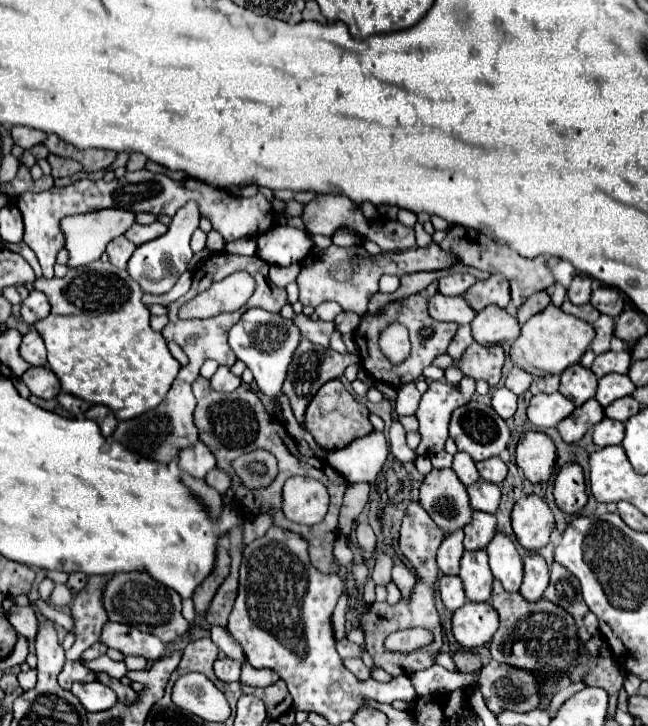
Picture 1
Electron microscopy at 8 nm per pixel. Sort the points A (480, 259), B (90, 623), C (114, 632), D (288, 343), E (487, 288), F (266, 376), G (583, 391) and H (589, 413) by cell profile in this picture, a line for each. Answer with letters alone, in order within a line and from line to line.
A
B
C
D F
E
G
H

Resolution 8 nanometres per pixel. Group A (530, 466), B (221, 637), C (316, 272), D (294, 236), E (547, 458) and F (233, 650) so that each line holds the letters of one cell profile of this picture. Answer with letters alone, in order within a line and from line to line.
A E
B F
C
D

